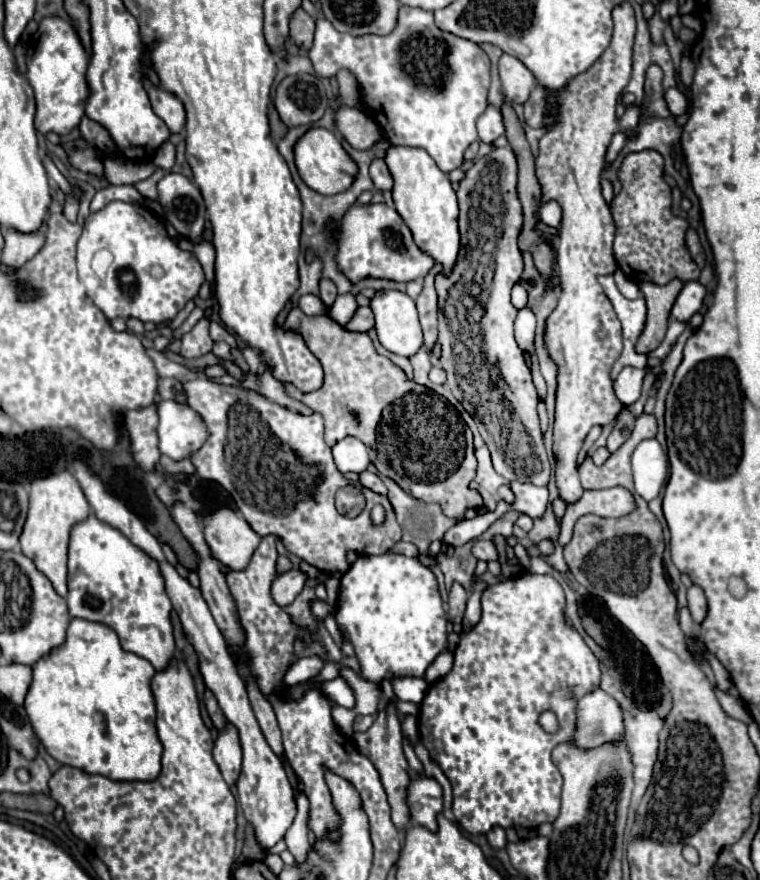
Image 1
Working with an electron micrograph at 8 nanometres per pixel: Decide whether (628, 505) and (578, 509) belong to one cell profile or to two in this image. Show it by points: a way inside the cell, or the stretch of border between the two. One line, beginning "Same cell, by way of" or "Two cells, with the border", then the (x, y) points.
Same cell, by way of (604, 511)

